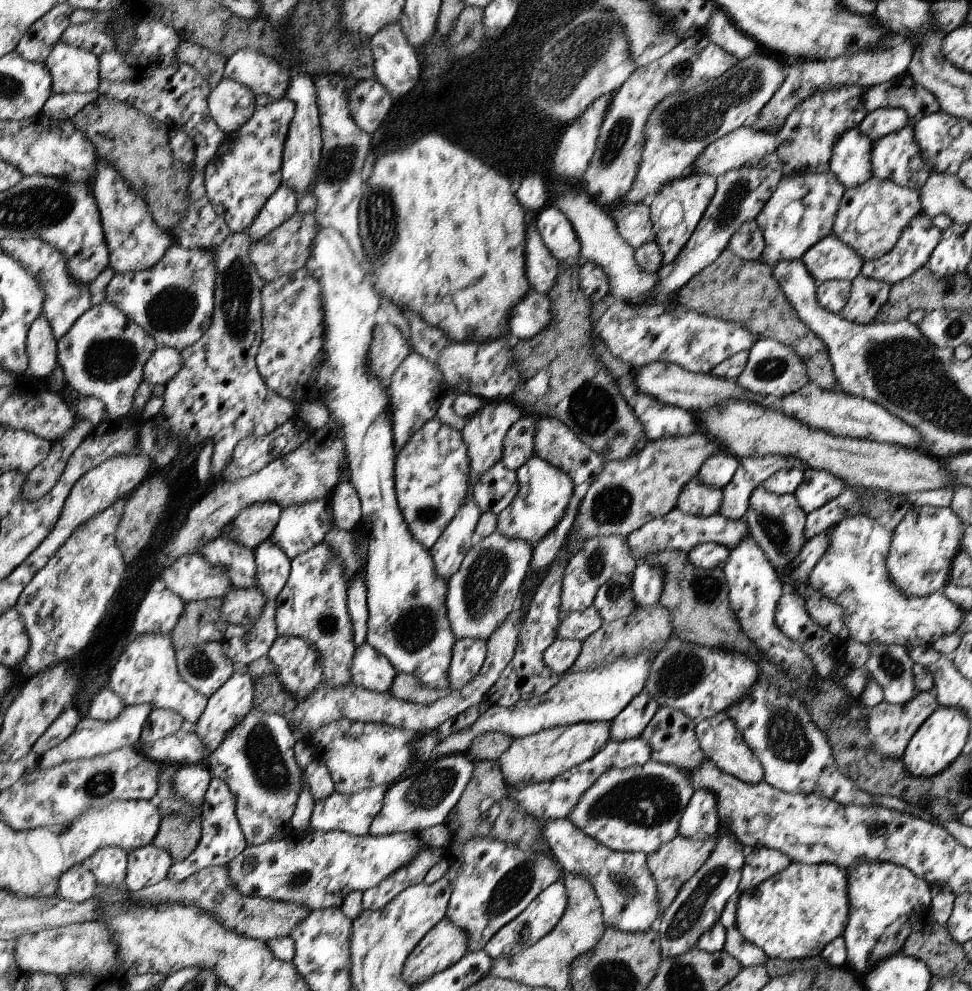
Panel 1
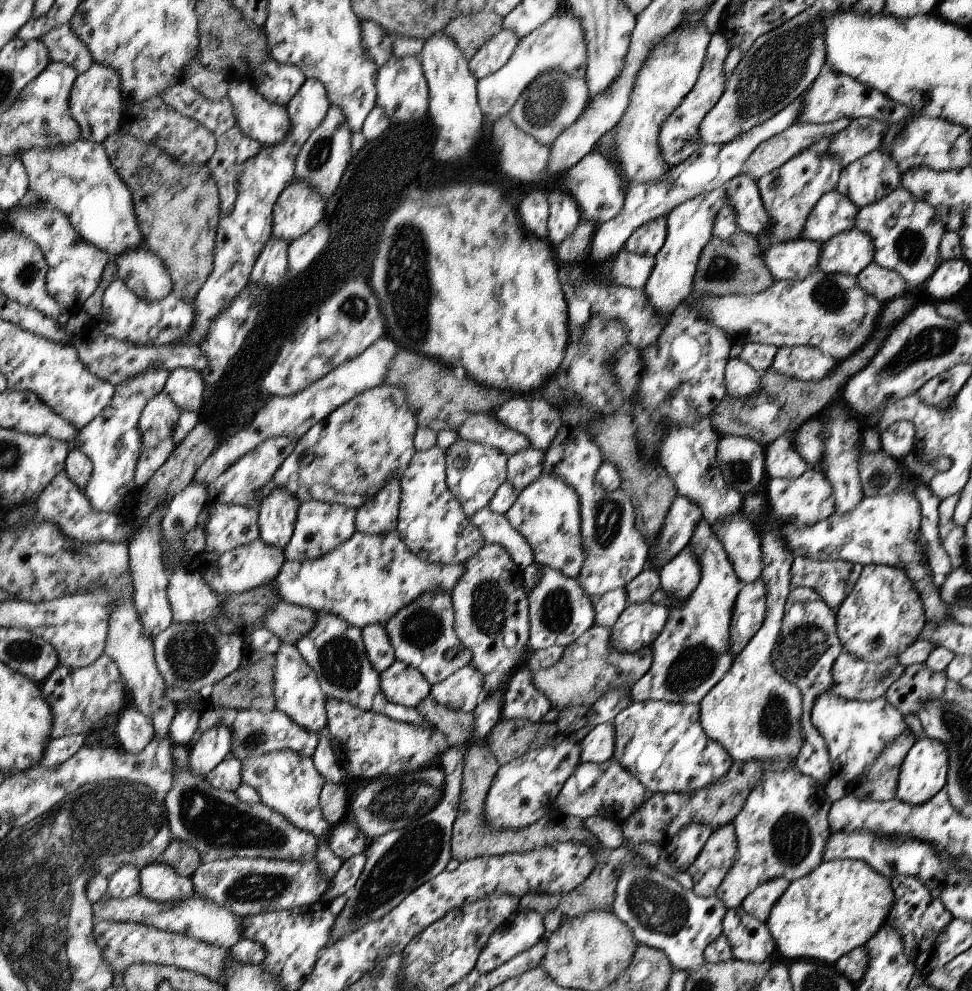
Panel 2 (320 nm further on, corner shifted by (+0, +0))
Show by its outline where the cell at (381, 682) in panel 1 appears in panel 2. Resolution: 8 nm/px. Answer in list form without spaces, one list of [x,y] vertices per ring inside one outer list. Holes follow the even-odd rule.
[[[404,661],[395,663],[381,676],[383,693],[389,702],[417,708],[431,694],[431,684],[417,669]]]

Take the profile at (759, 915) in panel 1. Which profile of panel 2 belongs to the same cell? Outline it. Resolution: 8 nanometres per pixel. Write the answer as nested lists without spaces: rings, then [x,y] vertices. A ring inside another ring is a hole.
[[[832,859],[824,861],[811,873],[792,881],[786,892],[772,907],[765,922],[781,954],[790,961],[807,960],[835,965],[855,948],[864,946],[880,930],[895,905],[893,880],[874,870],[860,859]]]

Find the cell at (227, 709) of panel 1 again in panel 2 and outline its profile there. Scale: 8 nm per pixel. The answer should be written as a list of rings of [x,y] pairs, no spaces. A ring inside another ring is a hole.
[[[224,725],[202,733],[200,739],[189,747],[189,772],[206,780],[231,752],[231,742],[231,730]]]

